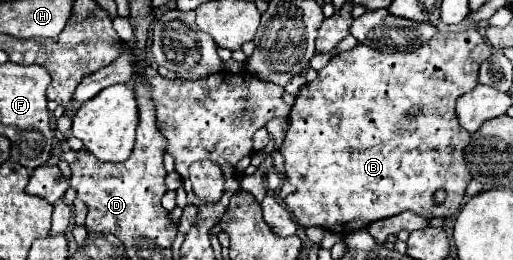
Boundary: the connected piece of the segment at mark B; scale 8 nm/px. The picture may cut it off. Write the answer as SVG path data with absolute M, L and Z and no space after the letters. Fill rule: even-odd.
M467 30L467 32L441 32L437 34L435 38L431 38L431 42L423 44L419 50L411 52L411 54L383 54L383 52L377 52L377 50L371 50L369 46L363 46L363 44L357 44L353 50L347 50L347 52L341 52L337 56L333 56L327 66L323 66L319 70L319 76L305 84L301 88L301 92L297 94L295 98L295 104L289 112L289 118L287 118L287 130L285 130L285 138L279 146L283 158L285 158L285 176L289 178L289 182L295 186L293 194L285 198L285 206L287 210L297 218L297 222L305 228L309 226L321 226L329 232L337 232L337 234L349 234L349 232L355 232L359 228L365 228L369 226L371 222L375 220L381 220L381 218L389 218L389 216L395 216L395 214L401 214L405 210L411 210L419 216L425 216L425 218L433 218L433 216L439 216L439 218L451 218L453 214L457 214L465 202L465 188L467 184L471 182L471 174L463 162L463 148L467 146L469 142L469 132L465 132L461 128L461 124L457 122L457 116L455 116L455 100L473 90L475 84L477 84L477 72L479 72L479 64L483 60L487 60L491 54L491 46L487 44L485 36L479 32L479 30ZM443 188L447 198L441 202L441 204L435 204L435 192Z

